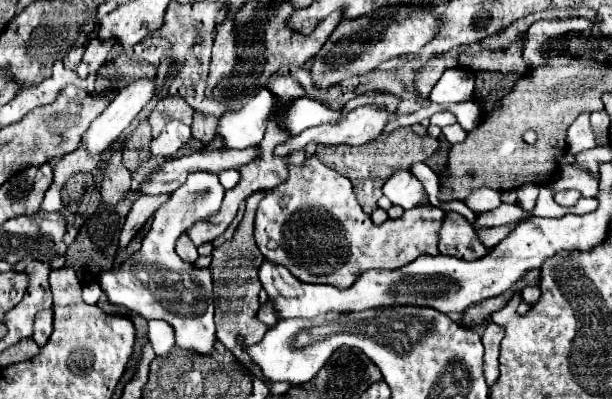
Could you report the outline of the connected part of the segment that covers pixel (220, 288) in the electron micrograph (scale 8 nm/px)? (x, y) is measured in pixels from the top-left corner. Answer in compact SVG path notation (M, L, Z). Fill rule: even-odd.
M258 190L246 200L244 218L238 224L232 240L224 242L220 248L214 248L212 264L210 264L214 284L214 306L216 306L216 336L228 350L234 350L236 358L242 360L258 378L260 378L260 370L256 370L256 366L252 366L252 362L248 362L248 358L244 358L244 346L260 342L260 338L268 330L262 322L256 322L256 310L260 308L258 292L262 290L262 284L258 280L258 270L260 270L260 264L264 262L264 256L260 254L260 250L254 242L254 216L256 216L256 208L264 196L266 196L266 190ZM236 334L248 336L248 342L240 350L236 350Z

